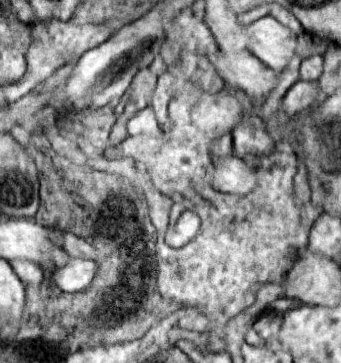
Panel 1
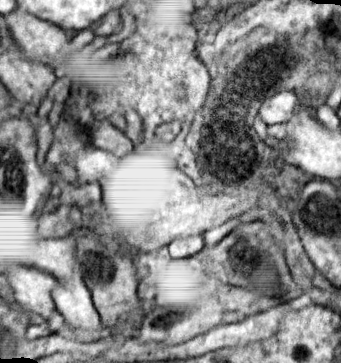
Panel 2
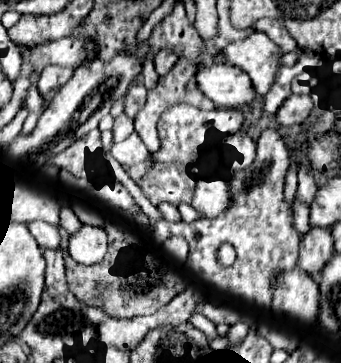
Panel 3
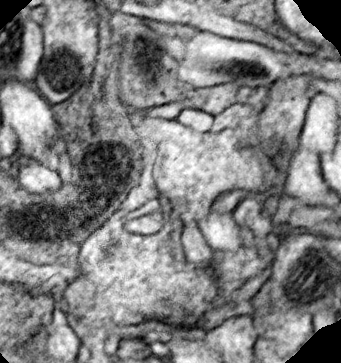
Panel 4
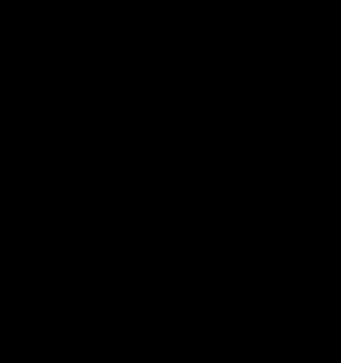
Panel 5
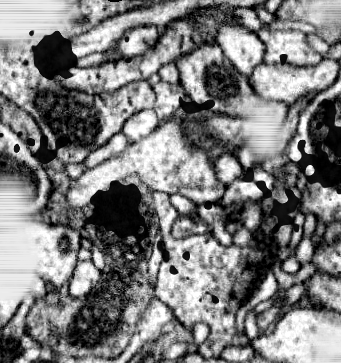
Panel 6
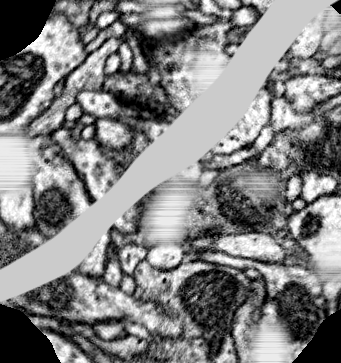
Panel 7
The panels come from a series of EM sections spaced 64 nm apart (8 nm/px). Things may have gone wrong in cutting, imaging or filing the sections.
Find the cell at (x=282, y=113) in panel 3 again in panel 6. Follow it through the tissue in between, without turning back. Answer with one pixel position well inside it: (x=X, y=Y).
(x=213, y=84)

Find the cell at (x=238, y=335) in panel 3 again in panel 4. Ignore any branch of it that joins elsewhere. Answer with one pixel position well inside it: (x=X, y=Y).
(x=62, y=345)

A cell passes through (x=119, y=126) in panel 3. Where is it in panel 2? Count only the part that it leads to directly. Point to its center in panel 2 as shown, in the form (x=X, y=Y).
(x=213, y=234)

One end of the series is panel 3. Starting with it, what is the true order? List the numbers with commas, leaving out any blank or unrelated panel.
3, 1, 4, 2, 6, 7

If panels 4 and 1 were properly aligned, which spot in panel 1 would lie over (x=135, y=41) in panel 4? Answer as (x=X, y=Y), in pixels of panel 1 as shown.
(x=43, y=112)

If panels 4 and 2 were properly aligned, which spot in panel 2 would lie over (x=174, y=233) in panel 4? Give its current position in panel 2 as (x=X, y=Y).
(x=138, y=141)

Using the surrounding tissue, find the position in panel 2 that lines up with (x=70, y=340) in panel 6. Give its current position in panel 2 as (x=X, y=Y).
(x=304, y=50)

